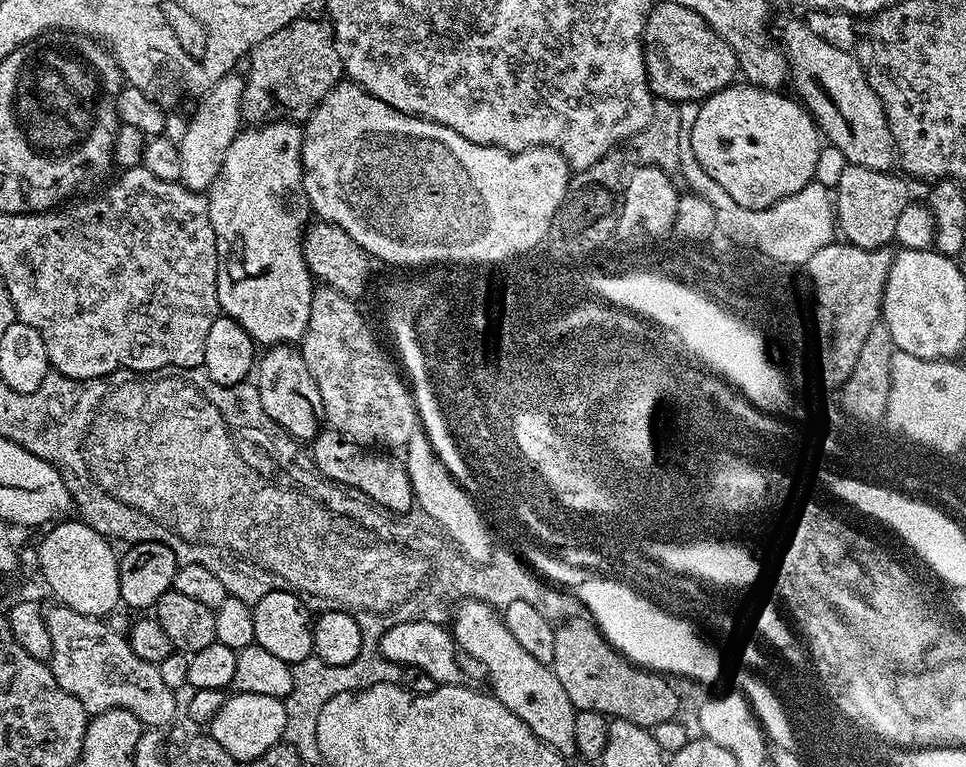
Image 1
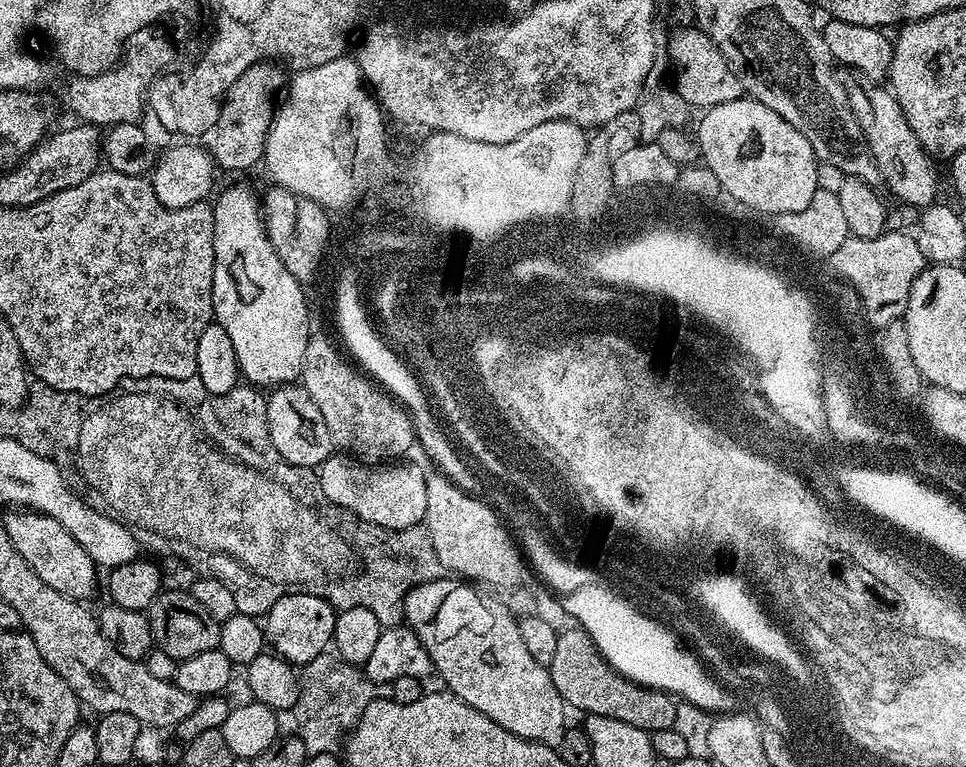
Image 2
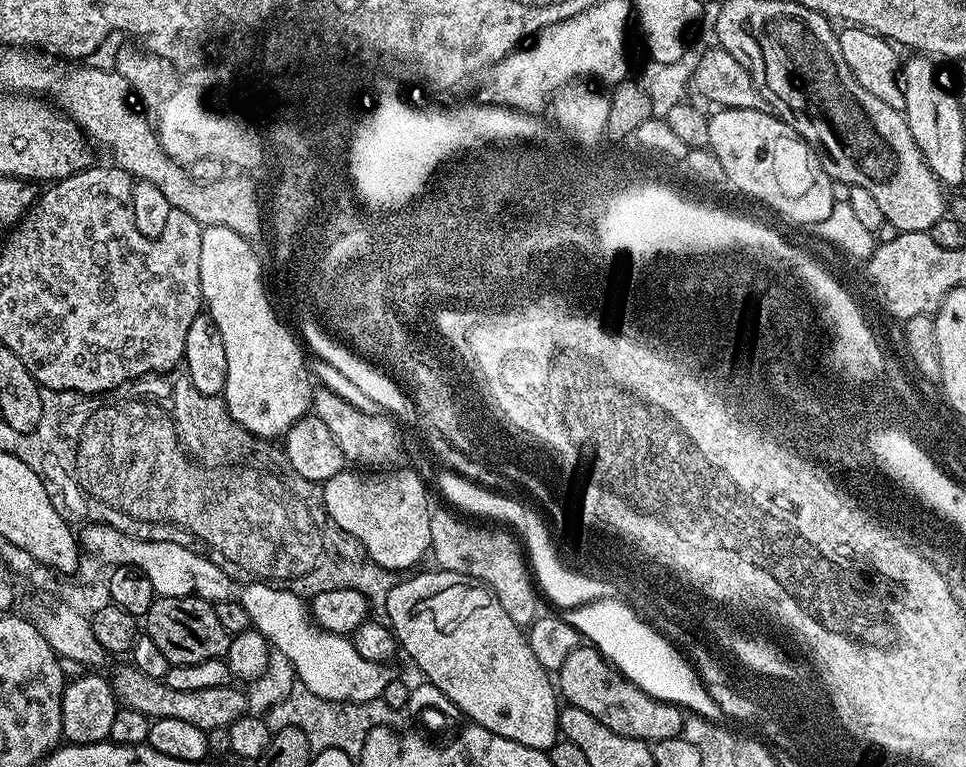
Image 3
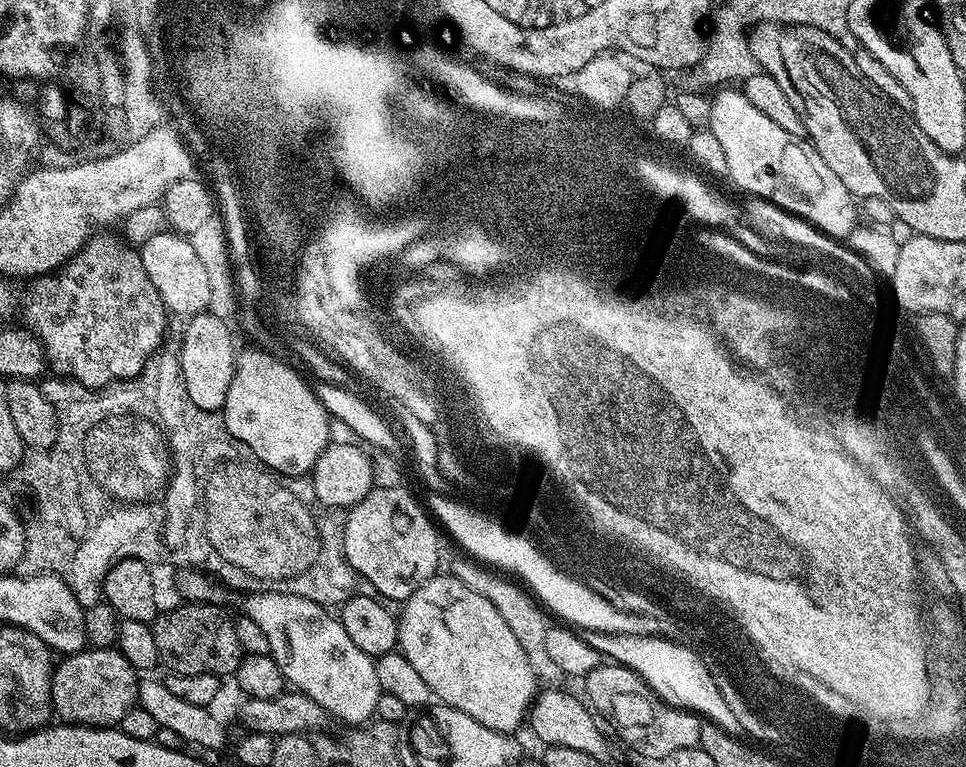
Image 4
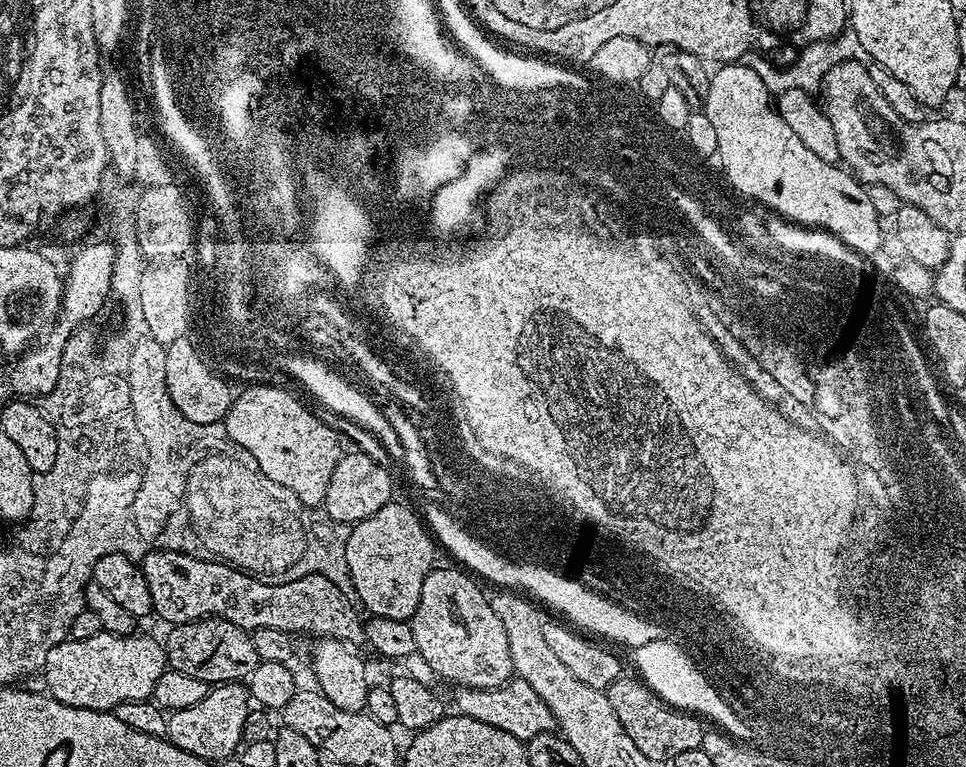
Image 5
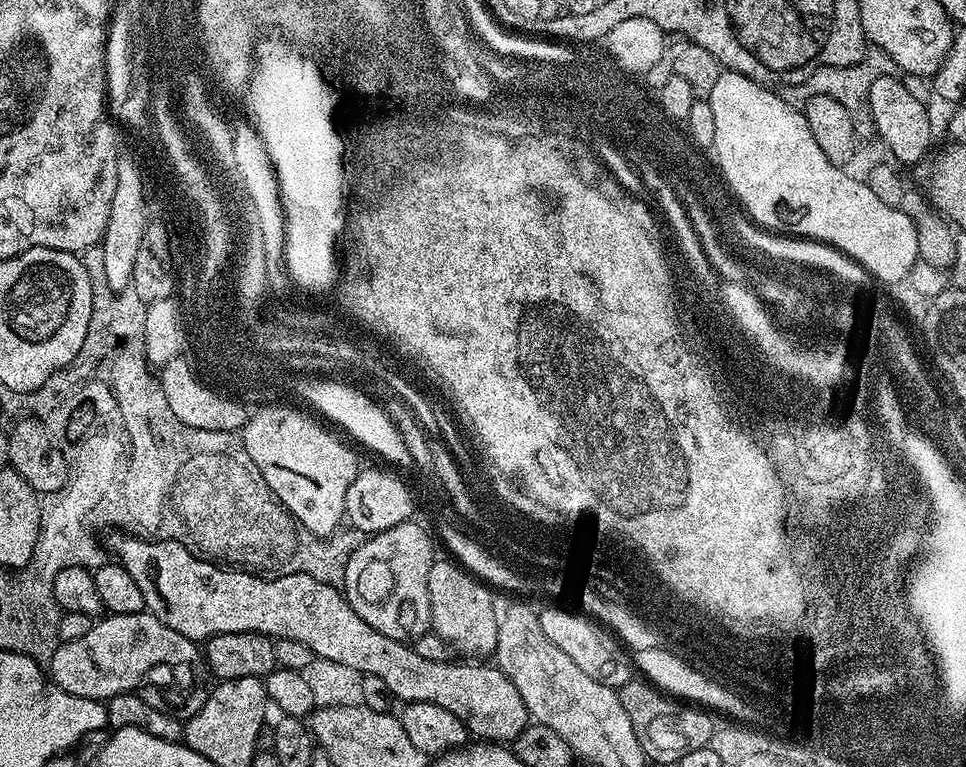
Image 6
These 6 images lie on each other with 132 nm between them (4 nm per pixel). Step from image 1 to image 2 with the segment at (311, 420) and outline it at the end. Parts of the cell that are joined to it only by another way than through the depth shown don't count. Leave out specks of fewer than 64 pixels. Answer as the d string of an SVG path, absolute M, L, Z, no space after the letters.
M299 383L281 384L273 387L266 396L266 418L268 433L273 439L274 449L288 464L299 468L319 469L327 456L333 455L334 445L322 422L322 413L314 406L314 398Z

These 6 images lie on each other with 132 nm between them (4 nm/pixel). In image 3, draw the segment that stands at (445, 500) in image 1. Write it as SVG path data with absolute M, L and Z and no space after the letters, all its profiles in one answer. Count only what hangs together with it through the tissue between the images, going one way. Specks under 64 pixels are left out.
M443 507L438 510L435 509L430 518L431 559L436 559L446 571L457 572L460 576L469 576L472 579L469 581L479 582L483 587L487 588L493 596L498 598L500 605L507 609L510 618L514 618L516 624L521 626L531 624L536 619L539 611L537 609L538 602L534 596L534 594L536 595L536 588L529 561L526 559L517 537L511 531L500 526L482 526L486 528L479 528L479 523L457 514L451 507Z

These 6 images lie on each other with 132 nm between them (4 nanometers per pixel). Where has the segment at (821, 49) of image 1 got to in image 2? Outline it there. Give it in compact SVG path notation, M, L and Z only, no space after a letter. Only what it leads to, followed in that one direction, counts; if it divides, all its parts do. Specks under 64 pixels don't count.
M876 82L860 83L864 84L847 85L848 101L883 181L886 184L888 182L889 190L902 203L913 204L916 210L923 210L928 205L937 203L936 168L932 165L935 163L918 142L914 130L910 130L910 122L906 122L902 106L887 87Z

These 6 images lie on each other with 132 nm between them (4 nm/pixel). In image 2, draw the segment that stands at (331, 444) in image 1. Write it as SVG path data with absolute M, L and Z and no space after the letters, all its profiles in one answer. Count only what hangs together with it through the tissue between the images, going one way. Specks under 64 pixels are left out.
M333 454L327 456L319 466L320 489L331 504L351 512L357 520L397 532L421 523L426 514L425 469L404 463L408 462L395 466L373 466L348 454Z

